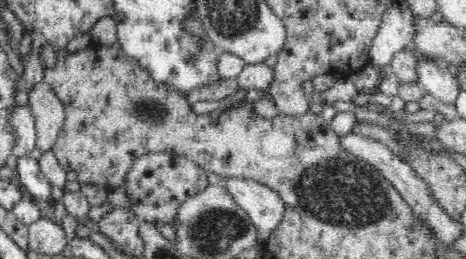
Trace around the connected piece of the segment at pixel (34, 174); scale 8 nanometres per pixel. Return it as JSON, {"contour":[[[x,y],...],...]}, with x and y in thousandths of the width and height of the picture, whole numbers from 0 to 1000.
{"contour":[[[64,602],[41,606],[36,618],[36,660],[43,683],[43,710],[54,726],[52,737],[60,745],[77,784],[90,776],[103,784],[99,780],[103,768],[109,776],[105,788],[116,784],[109,757],[112,710],[94,683],[79,618]]]}

